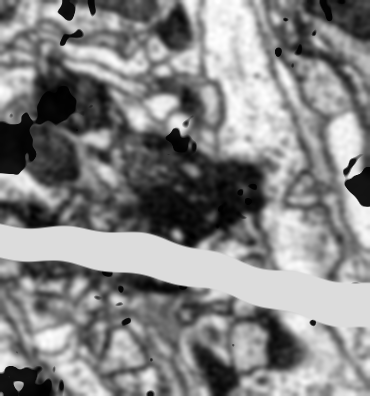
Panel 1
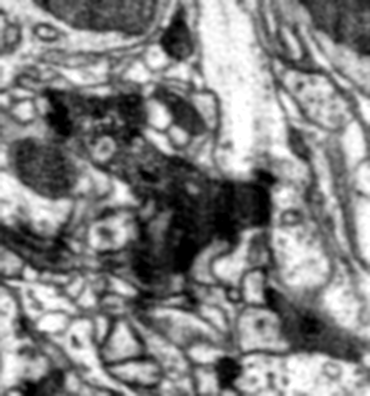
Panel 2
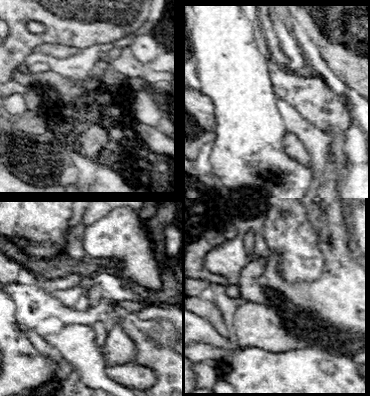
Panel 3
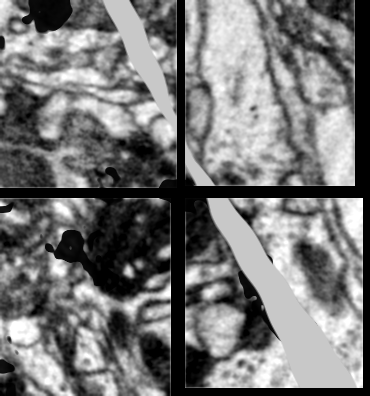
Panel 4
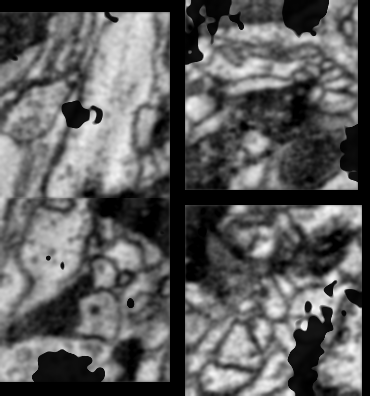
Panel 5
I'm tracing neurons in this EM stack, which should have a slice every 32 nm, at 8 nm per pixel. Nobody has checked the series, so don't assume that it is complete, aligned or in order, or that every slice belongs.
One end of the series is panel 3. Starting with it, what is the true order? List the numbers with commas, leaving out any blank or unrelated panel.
3, 2, 5, 1, 4

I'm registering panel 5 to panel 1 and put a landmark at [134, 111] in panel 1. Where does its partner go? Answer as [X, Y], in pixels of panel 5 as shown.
[223, 114]

